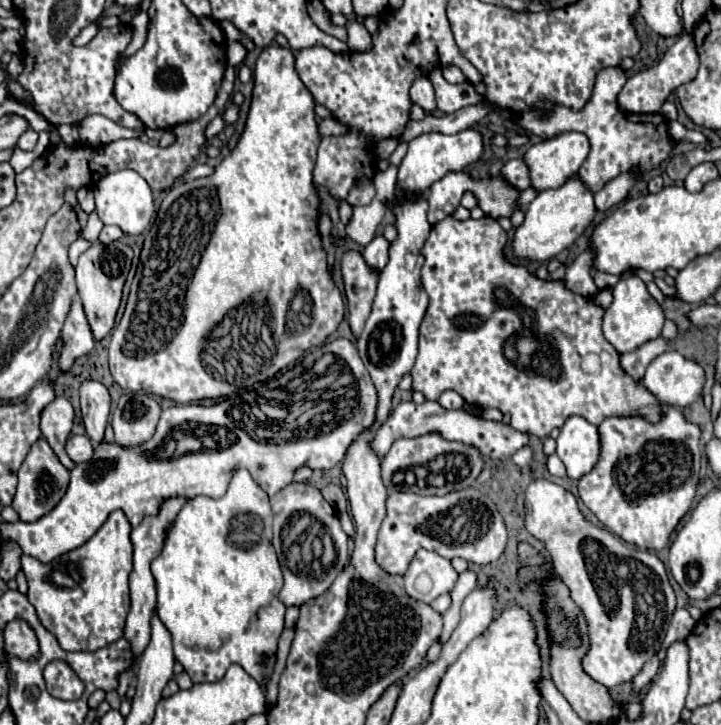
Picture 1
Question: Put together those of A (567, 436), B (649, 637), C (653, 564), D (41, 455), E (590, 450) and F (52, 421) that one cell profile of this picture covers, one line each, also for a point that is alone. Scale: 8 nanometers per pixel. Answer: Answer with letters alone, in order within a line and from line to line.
A E
B C
D
F

